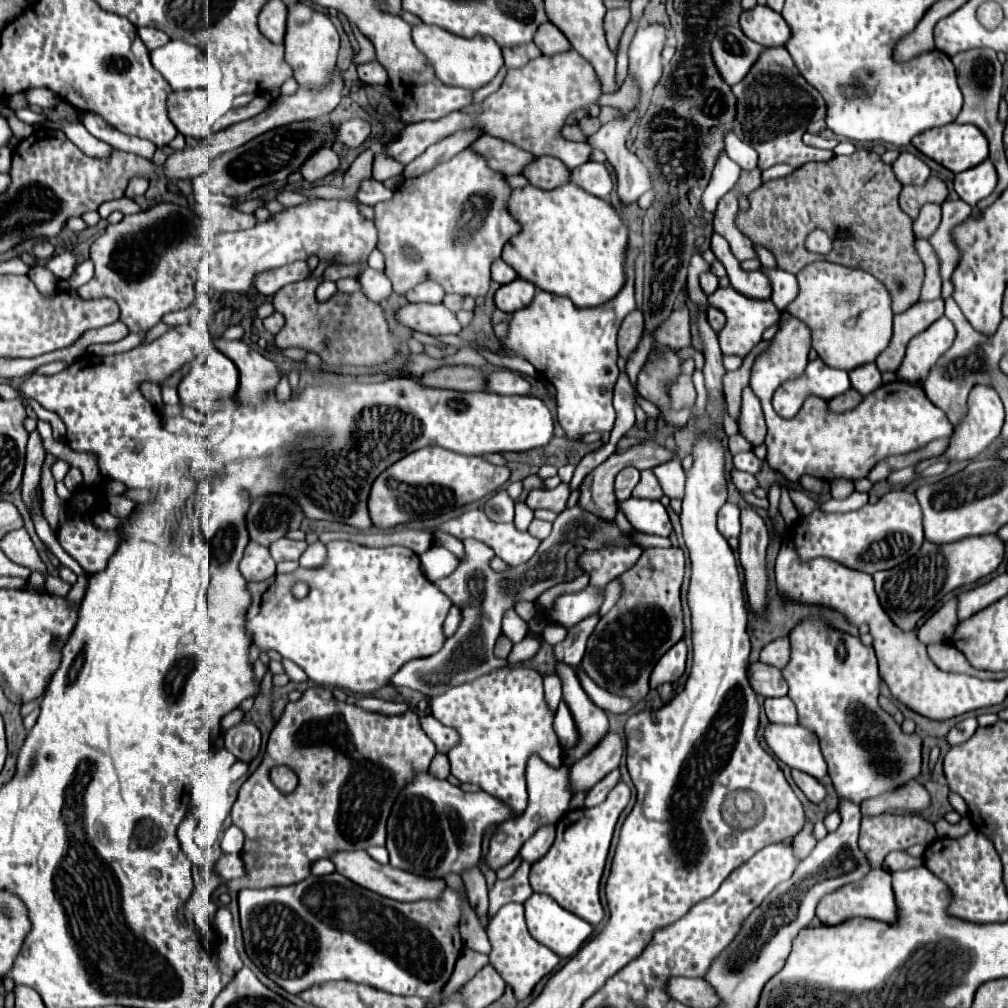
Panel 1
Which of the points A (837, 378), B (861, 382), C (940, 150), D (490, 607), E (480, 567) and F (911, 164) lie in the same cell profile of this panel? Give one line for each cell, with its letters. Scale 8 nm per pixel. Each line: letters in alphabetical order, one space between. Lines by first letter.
A
B
C
D E
F

